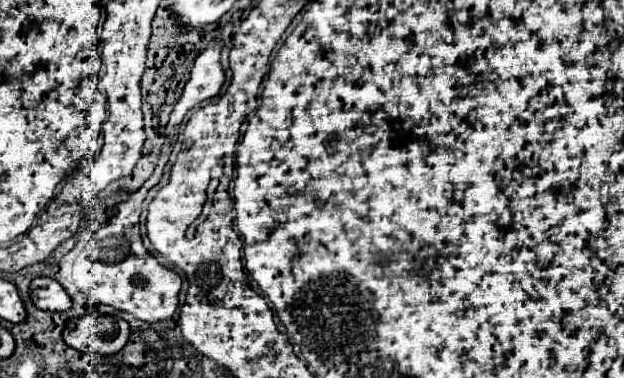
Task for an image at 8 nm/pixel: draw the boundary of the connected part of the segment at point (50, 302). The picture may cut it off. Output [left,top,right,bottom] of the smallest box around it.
[30,277,72,311]

